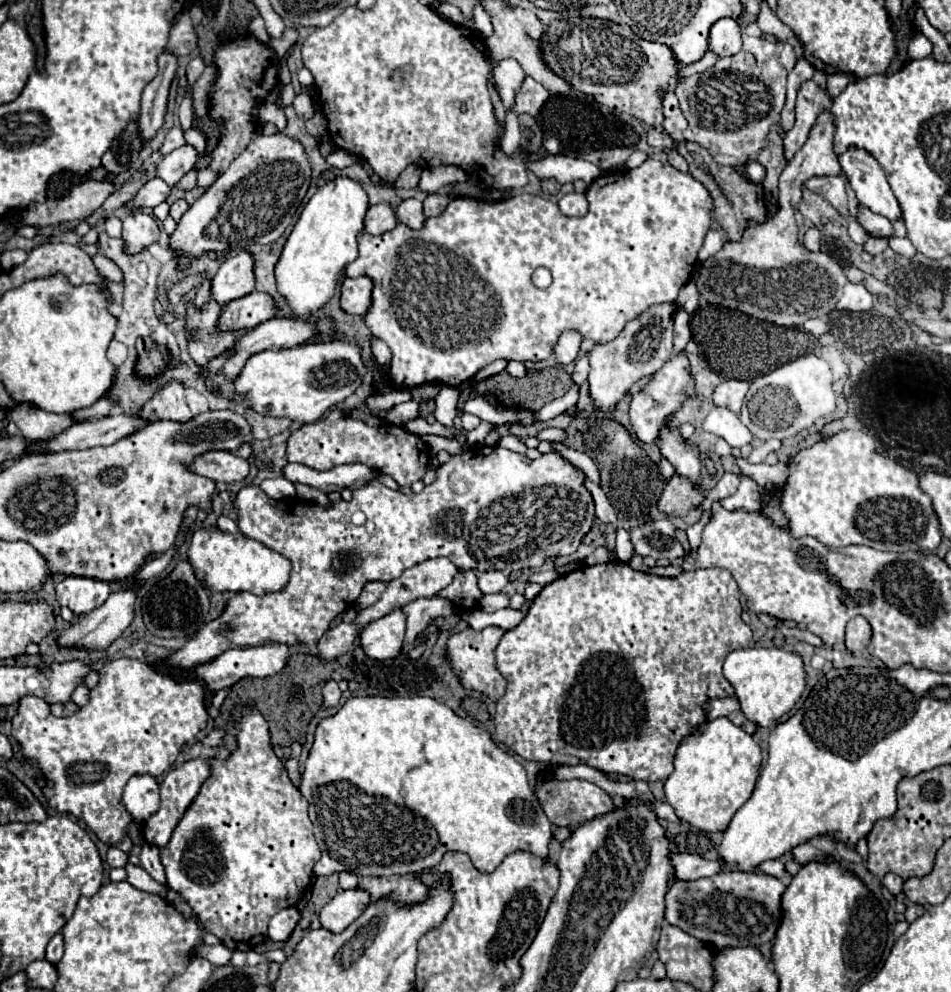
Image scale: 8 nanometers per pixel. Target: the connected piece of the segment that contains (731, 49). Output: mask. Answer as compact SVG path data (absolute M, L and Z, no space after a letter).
M719 19L709 33L709 51L717 57L735 55L741 49L741 29L735 19Z

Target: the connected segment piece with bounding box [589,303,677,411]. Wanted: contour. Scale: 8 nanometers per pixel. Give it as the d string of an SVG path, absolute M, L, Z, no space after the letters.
M671 303L653 305L637 319L629 321L625 329L609 343L597 343L589 353L589 393L595 409L613 411L617 403L627 395L633 383L645 375L653 375L673 355L673 315L677 307Z

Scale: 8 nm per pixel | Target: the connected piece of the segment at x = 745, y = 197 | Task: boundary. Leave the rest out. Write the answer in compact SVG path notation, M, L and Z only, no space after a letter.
M671 139L671 145L675 151L679 151L681 157L685 157L685 161L689 163L689 173L705 185L705 189L711 193L713 197L713 215L717 219L717 223L723 227L723 231L727 233L727 237L731 241L739 241L743 235L743 229L749 227L749 221L755 223L763 223L765 221L765 197L763 197L763 189L749 181L745 175L741 175L739 171L735 171L733 167L723 167L719 163L713 161L713 157L707 153L707 149L703 149L701 145L695 145L693 141L685 141L685 139Z

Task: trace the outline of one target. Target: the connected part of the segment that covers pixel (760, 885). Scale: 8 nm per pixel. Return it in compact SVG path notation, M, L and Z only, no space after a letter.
M727 871L695 881L673 879L665 895L665 919L713 949L761 945L775 937L781 921L781 895L785 885L765 873Z

